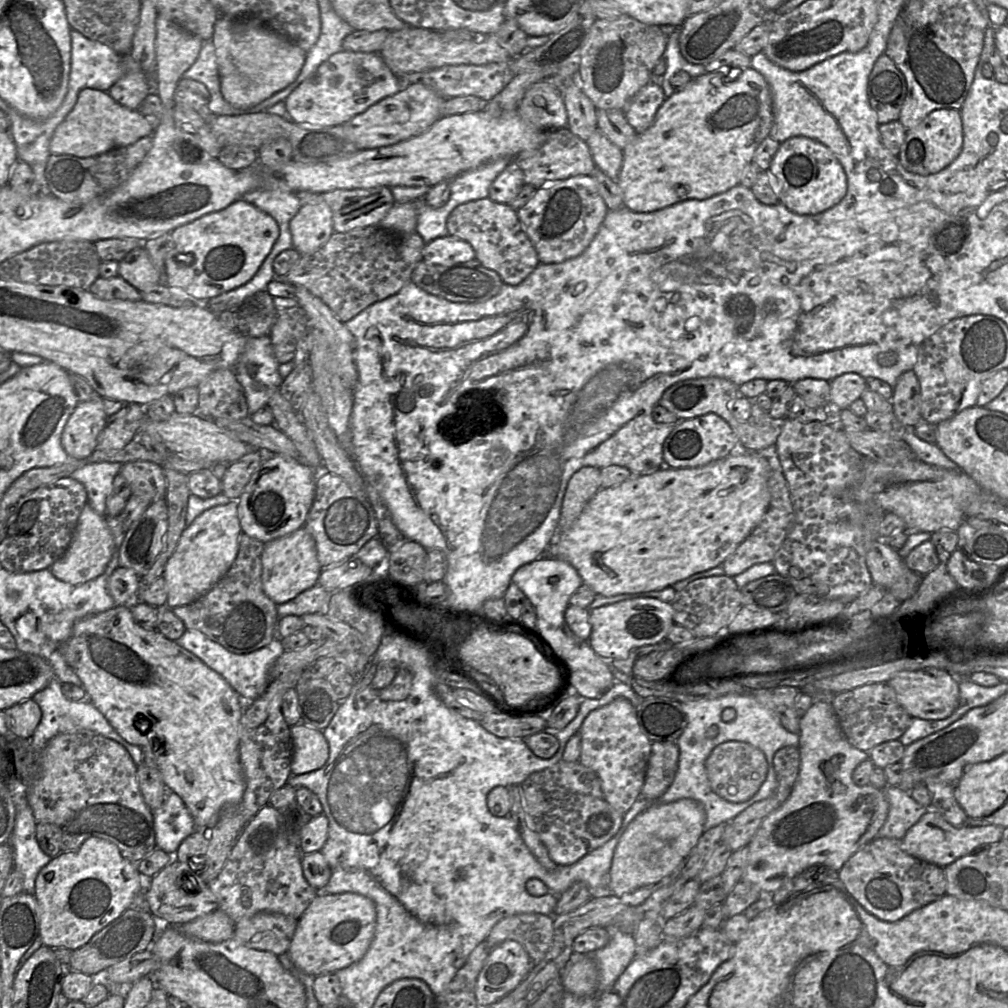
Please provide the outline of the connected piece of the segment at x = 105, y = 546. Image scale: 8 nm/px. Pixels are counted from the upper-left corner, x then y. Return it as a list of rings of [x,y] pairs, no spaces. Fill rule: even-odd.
[[[88,503],[84,506],[72,540],[65,553],[49,568],[59,580],[72,585],[83,584],[103,573],[114,551],[114,538],[107,525],[106,517],[97,514]]]

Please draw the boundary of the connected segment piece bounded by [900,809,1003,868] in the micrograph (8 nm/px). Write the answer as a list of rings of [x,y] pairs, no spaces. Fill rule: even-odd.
[[[929,809],[901,839],[901,848],[909,855],[925,862],[946,867],[983,846],[996,844],[1001,840],[1003,828],[995,825],[960,826],[948,823],[939,813]]]

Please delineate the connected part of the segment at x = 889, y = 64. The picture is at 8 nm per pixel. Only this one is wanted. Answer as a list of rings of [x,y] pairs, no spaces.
[[[886,53],[873,66],[867,92],[879,124],[898,120],[906,96],[906,79]]]

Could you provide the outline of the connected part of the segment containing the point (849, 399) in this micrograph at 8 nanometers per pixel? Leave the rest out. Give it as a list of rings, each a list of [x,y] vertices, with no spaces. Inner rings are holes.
[[[844,373],[830,381],[830,405],[833,409],[849,408],[852,402],[859,399],[867,386],[863,376]]]

